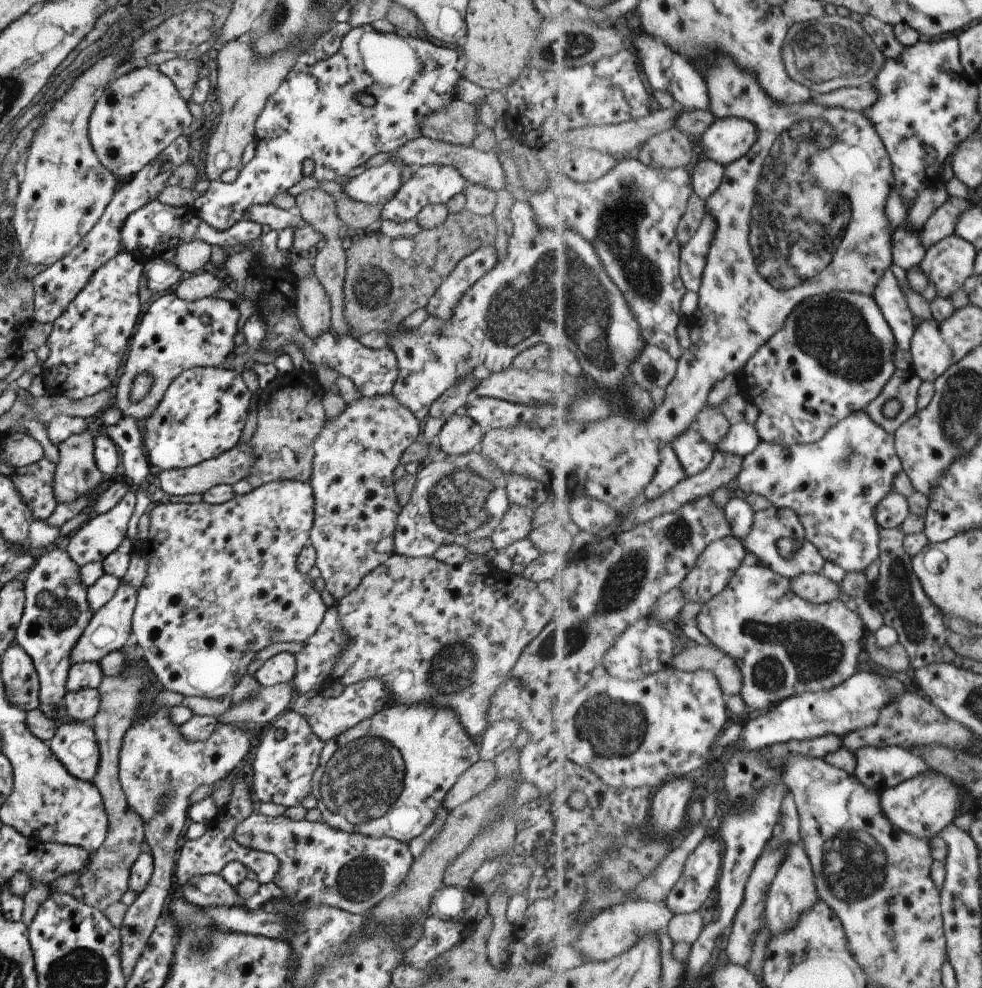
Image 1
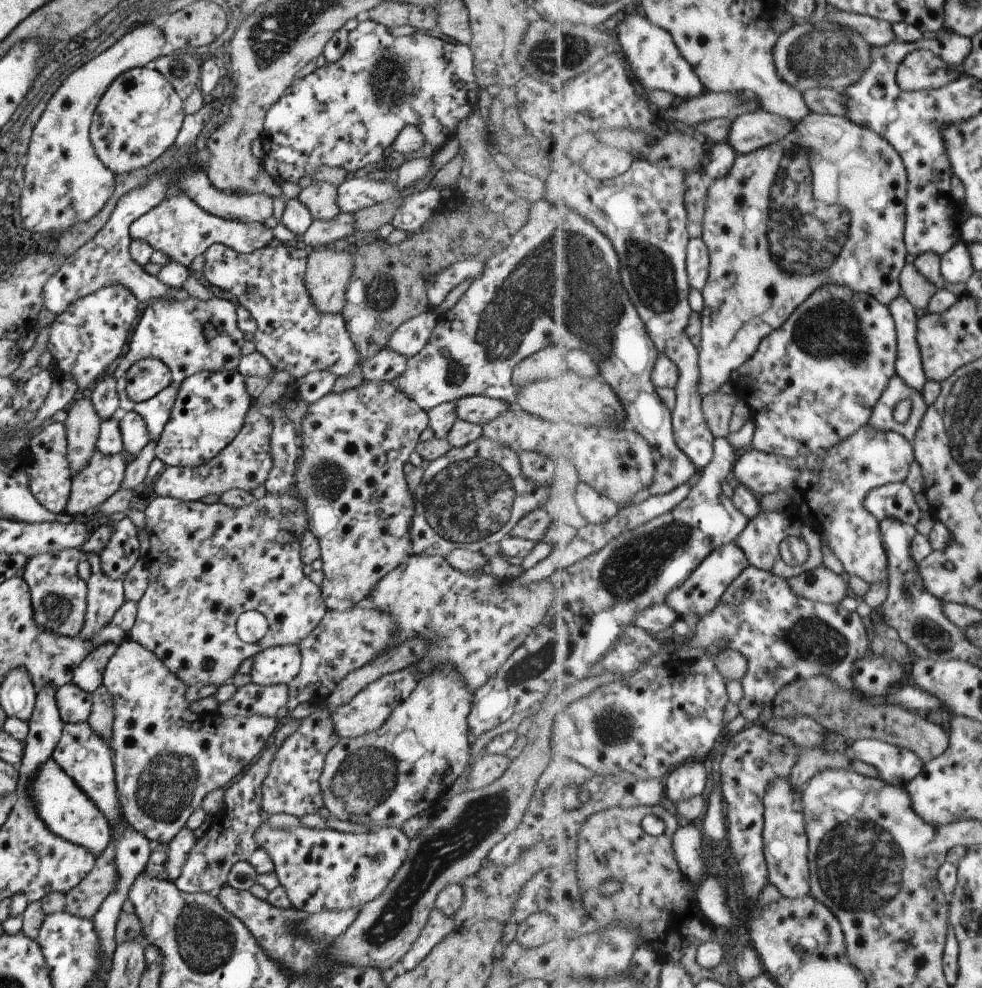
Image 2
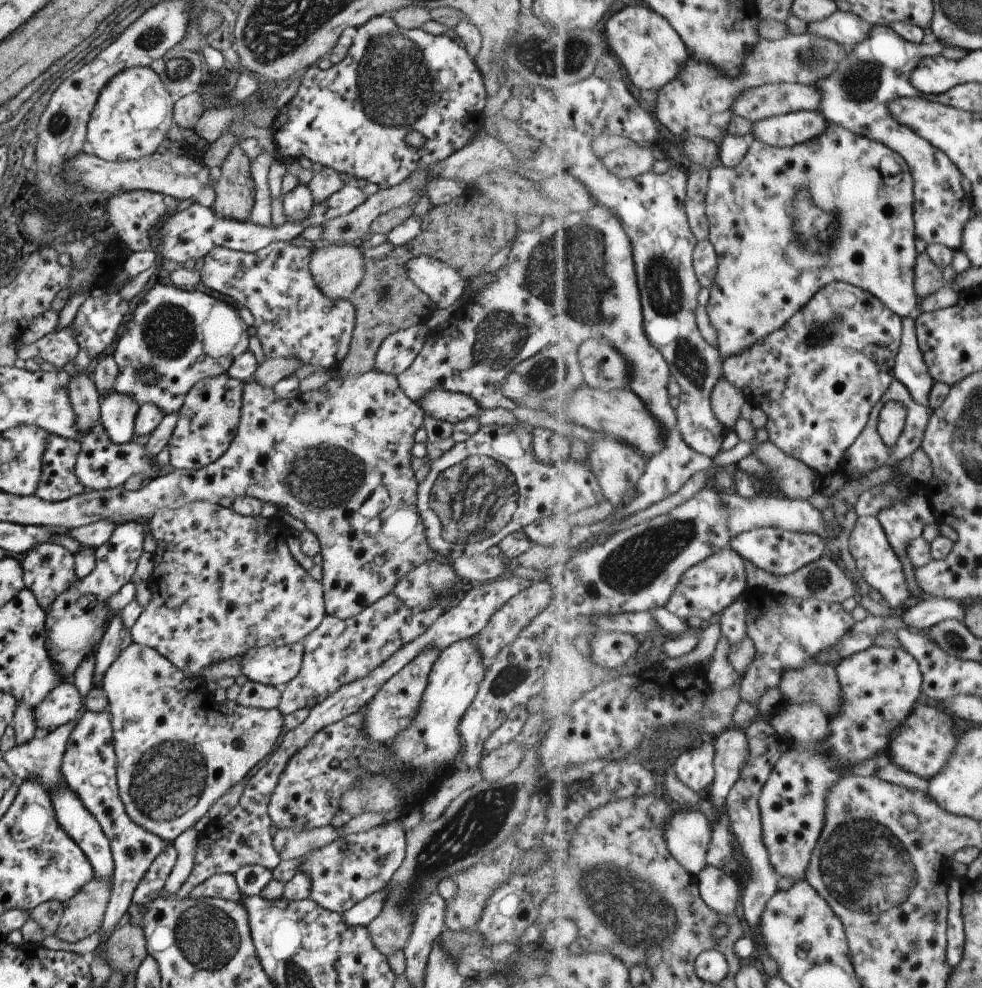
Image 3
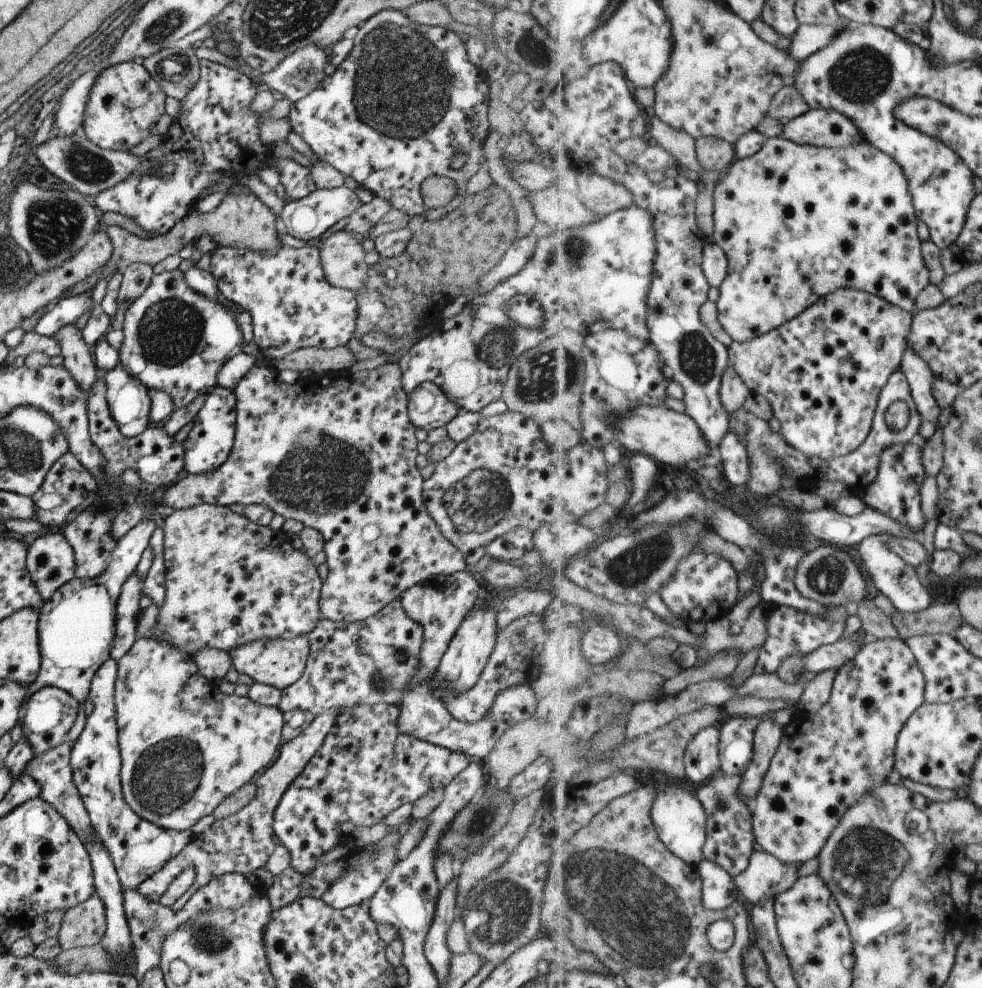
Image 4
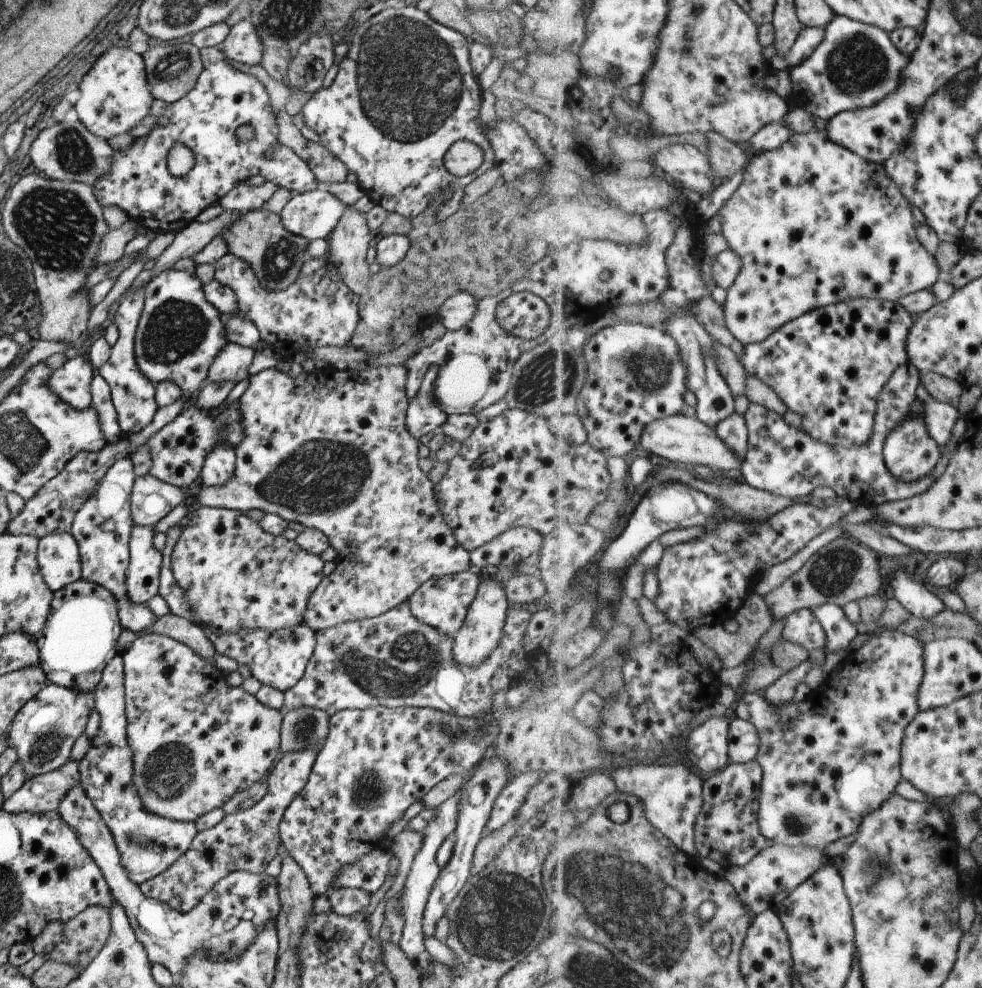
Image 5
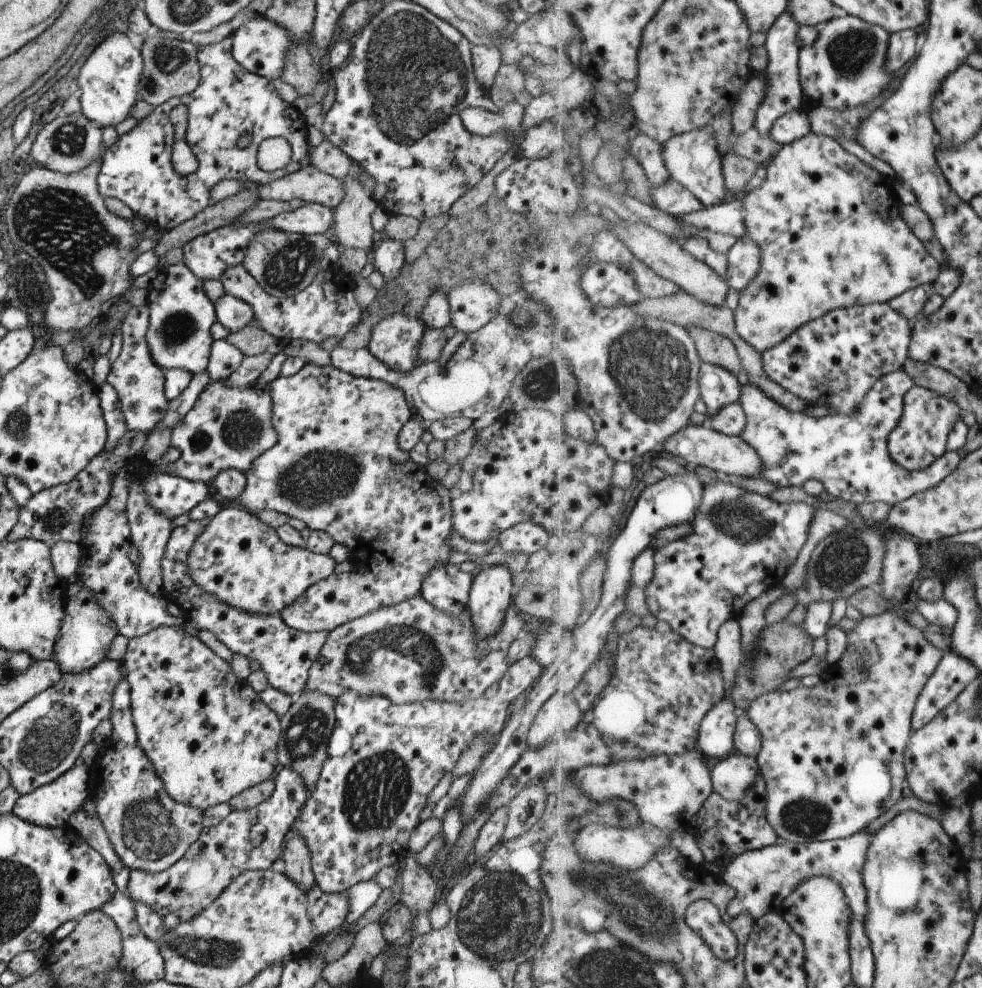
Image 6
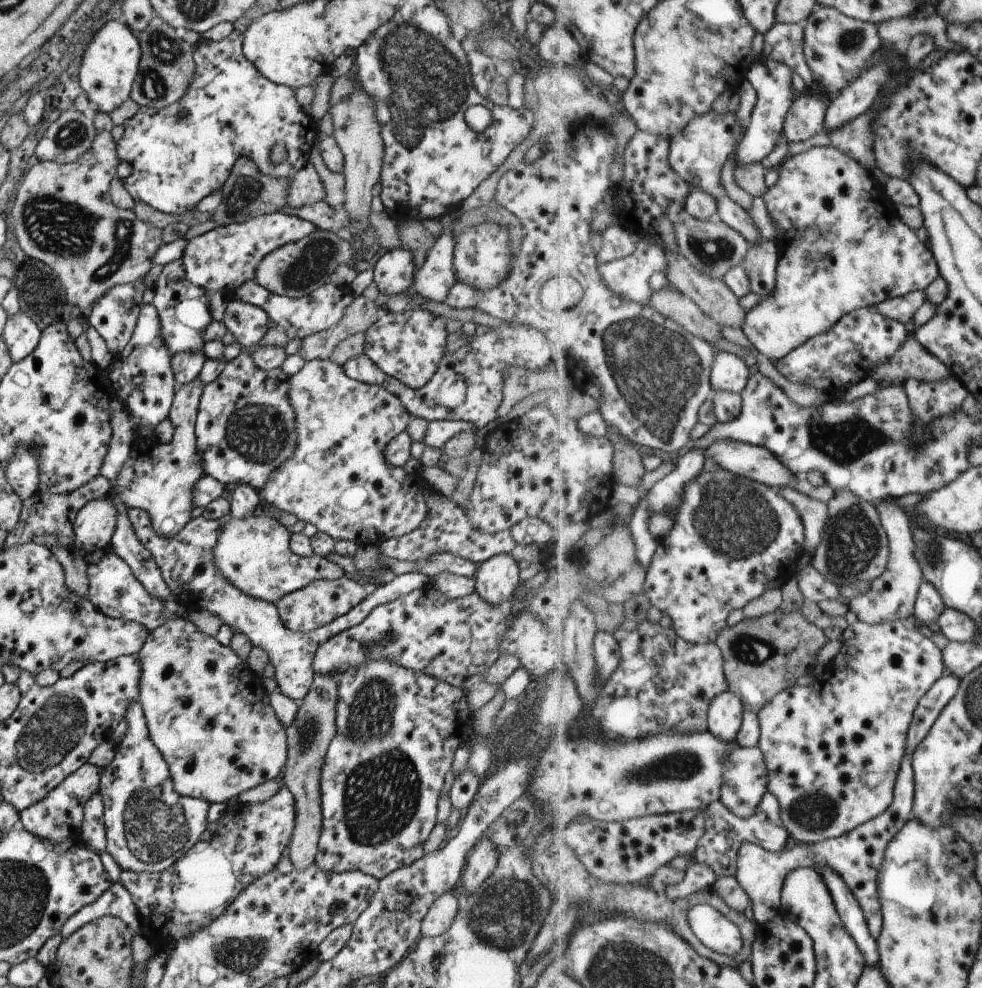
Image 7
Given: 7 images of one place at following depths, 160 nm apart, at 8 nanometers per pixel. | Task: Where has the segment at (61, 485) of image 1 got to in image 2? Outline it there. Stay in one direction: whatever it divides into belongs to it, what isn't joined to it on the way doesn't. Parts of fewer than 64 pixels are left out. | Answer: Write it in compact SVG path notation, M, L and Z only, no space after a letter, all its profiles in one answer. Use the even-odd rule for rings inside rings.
M87 398L73 400L60 417L66 428L66 459L73 476L84 469L96 448L101 420Z

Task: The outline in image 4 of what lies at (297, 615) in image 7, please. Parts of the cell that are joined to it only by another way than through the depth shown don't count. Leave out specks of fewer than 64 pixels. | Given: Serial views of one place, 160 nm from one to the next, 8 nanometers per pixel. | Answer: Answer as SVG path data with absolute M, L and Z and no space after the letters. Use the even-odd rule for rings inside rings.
M388 362L378 367L361 372L361 378L349 376L349 372L341 374L305 375L297 381L287 384L277 378L277 373L272 367L253 366L245 373L245 376L237 382L232 390L235 397L236 421L234 422L234 439L229 454L225 462L217 470L207 474L196 474L185 476L182 480L177 480L169 487L160 491L151 491L152 497L156 497L159 504L165 504L173 510L184 509L207 503L208 505L219 505L222 507L231 504L263 505L274 514L283 516L284 520L293 518L301 522L304 527L317 530L322 534L323 552L326 554L325 564L328 574L321 583L318 600L318 613L320 619L327 619L333 622L352 623L362 621L364 618L373 616L379 612L388 602L400 598L400 594L417 584L426 581L428 578L450 575L457 571L463 571L466 562L464 556L443 536L435 521L427 514L422 501L421 475L415 467L417 458L417 441L415 440L414 426L409 422L406 402L407 395L401 384L401 371L397 362Z

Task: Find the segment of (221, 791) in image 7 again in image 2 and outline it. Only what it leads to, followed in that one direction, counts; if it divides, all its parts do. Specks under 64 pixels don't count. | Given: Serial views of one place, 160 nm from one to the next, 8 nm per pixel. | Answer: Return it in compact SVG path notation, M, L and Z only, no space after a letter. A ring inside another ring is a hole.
M127 639L119 643L115 652L111 654L105 668L103 669L101 682L105 690L112 698L113 720L112 731L110 736L110 749L112 750L112 765L114 768L114 781L116 784L117 800L120 804L120 813L127 824L140 832L148 841L168 844L168 842L184 827L190 814L200 808L203 797L212 790L225 786L231 782L251 760L261 753L261 750L269 743L271 733L277 728L279 716L262 717L259 715L251 716L225 716L221 713L205 714L199 716L197 713L189 711L189 703L185 699L186 686L172 672L169 672L163 663L144 646Z

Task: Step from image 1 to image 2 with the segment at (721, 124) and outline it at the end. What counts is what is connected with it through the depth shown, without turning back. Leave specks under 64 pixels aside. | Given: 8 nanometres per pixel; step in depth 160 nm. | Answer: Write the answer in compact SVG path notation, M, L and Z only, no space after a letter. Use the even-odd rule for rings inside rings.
M759 110L734 121L729 142L740 156L784 139L795 127L795 122L790 118Z

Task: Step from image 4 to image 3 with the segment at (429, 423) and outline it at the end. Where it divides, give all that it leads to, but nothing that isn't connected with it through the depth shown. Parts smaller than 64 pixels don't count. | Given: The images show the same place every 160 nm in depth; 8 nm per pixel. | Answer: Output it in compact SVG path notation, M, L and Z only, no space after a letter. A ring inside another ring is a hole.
M431 389L423 393L417 404L425 417L447 421L452 425L467 417L478 416L480 412L470 396L443 389Z

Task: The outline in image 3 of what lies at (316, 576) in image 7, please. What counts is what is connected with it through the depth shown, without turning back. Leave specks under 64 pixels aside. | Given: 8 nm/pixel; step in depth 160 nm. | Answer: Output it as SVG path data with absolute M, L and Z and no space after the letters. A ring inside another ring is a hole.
M199 501L187 503L178 509L162 508L153 511L153 516L146 522L149 533L156 542L156 549L152 555L152 572L145 582L151 591L151 600L147 606L142 607L141 614L129 629L133 643L155 649L163 658L166 658L177 670L186 676L198 676L202 668L208 664L234 658L239 660L243 653L250 648L262 646L278 647L287 646L305 638L314 628L319 626L324 614L324 600L321 583L315 581L294 559L291 557L285 539L290 535L291 528L287 527L280 516L270 518L246 517L236 513L231 508L226 508L217 503Z

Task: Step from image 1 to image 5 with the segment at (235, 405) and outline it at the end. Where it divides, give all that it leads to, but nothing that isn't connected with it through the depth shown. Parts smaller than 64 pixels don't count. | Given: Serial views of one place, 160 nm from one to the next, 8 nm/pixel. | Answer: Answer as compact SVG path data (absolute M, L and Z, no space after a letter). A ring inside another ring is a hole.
M219 442L205 455L200 470L201 482L205 487L218 487L227 484L234 474L234 450L226 443Z

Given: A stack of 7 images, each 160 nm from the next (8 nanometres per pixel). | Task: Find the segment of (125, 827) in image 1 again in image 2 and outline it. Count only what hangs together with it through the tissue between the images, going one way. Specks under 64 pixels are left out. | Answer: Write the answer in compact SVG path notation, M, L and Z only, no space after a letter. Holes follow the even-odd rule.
M99 685L91 692L91 712L88 725L109 745L114 717L112 698L103 685ZM110 828L111 830L111 840L107 843L107 846L101 851L101 854L99 856L97 856L97 858L94 860L95 864L93 864L93 868L91 870L89 870L89 872L81 879L81 882L79 882L79 884L77 884L77 886L74 886L71 890L68 890L64 895L65 895L65 900L64 900L64 910L63 912L65 912L65 914L69 915L69 916L78 916L80 919L89 919L91 920L93 918L93 915L97 912L97 909L100 907L100 904L103 902L103 899L107 896L107 894L109 894L115 886L115 883L118 882L118 874L116 873L116 868L114 865L114 848L115 848L115 843L114 843L114 839L112 838L112 832L113 830Z

